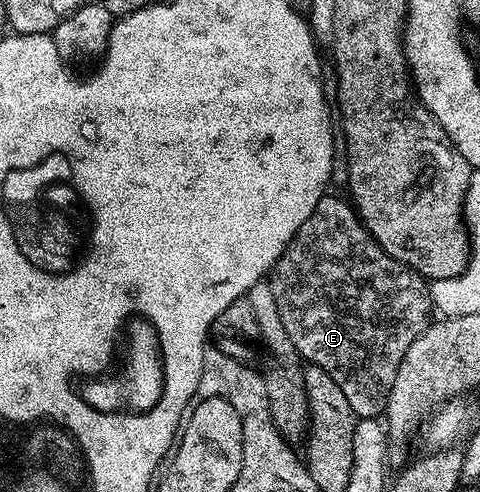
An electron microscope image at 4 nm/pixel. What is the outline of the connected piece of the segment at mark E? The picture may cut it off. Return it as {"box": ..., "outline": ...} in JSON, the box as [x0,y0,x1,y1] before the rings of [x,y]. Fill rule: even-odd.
{"box":[270,196,434,418],"outline":[[[325,196],[322,200],[318,200],[318,204],[314,208],[314,212],[310,212],[306,224],[302,224],[302,228],[298,228],[298,232],[288,241],[288,246],[282,252],[282,256],[276,261],[270,274],[270,281],[278,304],[278,316],[282,316],[282,324],[286,324],[286,332],[290,332],[290,340],[294,340],[301,359],[305,363],[322,368],[332,377],[334,384],[338,384],[338,388],[342,388],[342,396],[346,396],[346,400],[350,400],[350,408],[357,416],[375,418],[385,413],[387,398],[390,396],[390,390],[394,385],[398,366],[402,363],[402,358],[406,355],[406,350],[410,344],[413,344],[415,338],[430,325],[434,307],[430,286],[424,275],[419,274],[418,271],[404,262],[391,258],[376,242],[376,239],[369,234],[368,229],[360,221],[360,215],[347,201],[345,202],[340,198],[332,198],[332,196]]]}

